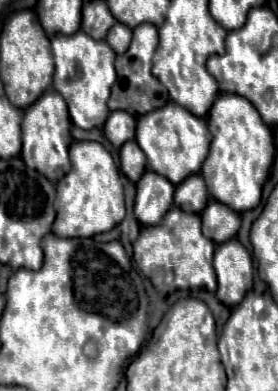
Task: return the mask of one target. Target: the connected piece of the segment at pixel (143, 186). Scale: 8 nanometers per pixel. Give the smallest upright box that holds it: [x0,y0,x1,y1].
[135,170,175,226]

